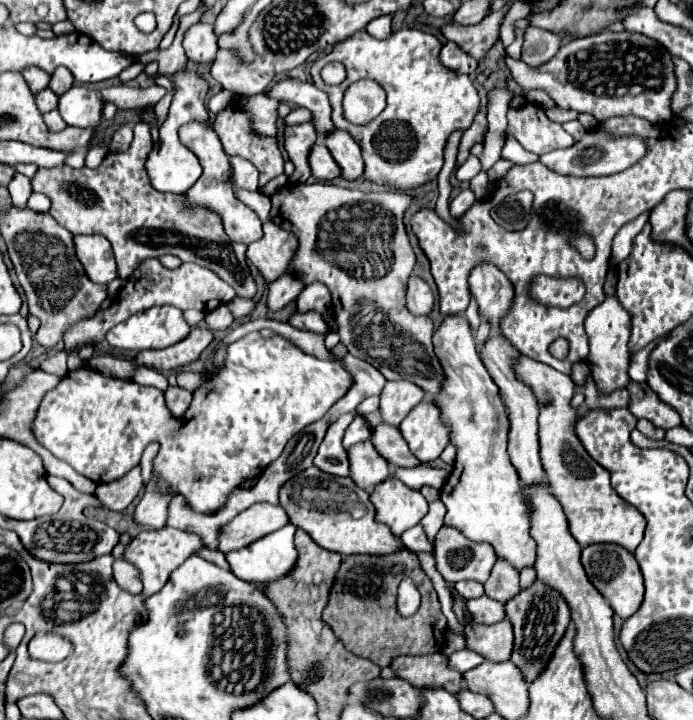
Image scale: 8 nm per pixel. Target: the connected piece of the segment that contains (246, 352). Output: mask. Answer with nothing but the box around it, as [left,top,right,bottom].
[33,332,353,512]

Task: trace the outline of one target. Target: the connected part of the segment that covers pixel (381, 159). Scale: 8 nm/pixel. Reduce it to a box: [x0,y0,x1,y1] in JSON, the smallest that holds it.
[311,28,479,190]

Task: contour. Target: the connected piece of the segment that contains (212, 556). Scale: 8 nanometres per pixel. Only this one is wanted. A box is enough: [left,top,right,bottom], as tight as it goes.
[197,548,225,568]

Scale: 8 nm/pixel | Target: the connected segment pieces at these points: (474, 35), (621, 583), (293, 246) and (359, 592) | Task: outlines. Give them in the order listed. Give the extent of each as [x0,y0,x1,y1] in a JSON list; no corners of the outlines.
[[441,6,509,60],[583,544,645,618],[247,222,299,284],[323,550,447,668]]

